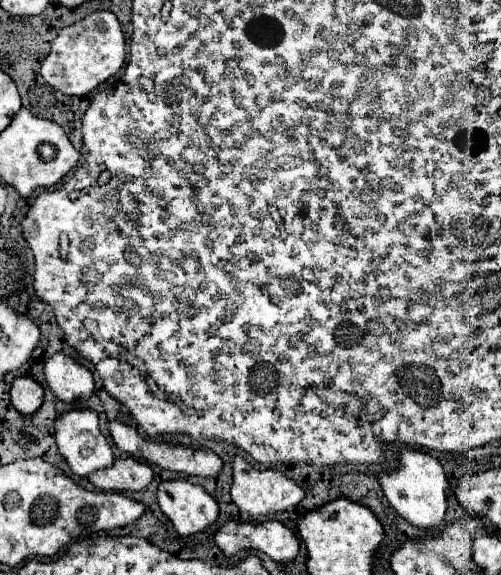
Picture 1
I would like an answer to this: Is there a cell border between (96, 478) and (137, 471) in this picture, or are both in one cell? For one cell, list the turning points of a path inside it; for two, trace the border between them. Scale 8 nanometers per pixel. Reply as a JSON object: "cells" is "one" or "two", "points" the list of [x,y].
{"cells":"one","points":[[135,485]]}

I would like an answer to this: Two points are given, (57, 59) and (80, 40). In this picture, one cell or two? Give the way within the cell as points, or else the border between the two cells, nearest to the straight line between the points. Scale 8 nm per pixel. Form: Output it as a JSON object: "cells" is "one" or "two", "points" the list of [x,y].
{"cells":"one","points":[[70,51]]}

